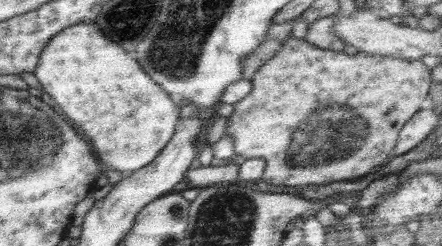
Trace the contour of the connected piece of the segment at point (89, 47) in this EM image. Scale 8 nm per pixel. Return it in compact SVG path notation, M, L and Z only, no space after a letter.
M79 21L55 34L43 48L38 66L32 71L43 91L53 99L73 123L81 128L87 142L95 148L102 167L126 174L139 170L157 158L178 127L179 110L169 97L135 62L133 54L103 38L103 32L90 21Z

